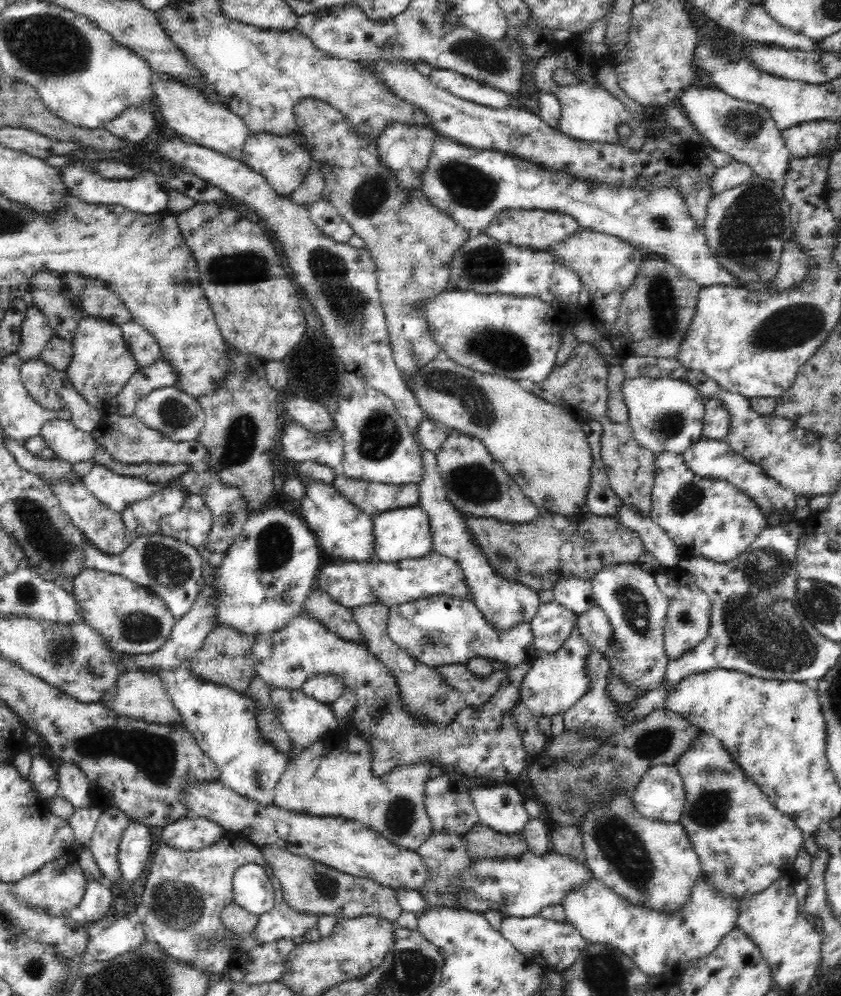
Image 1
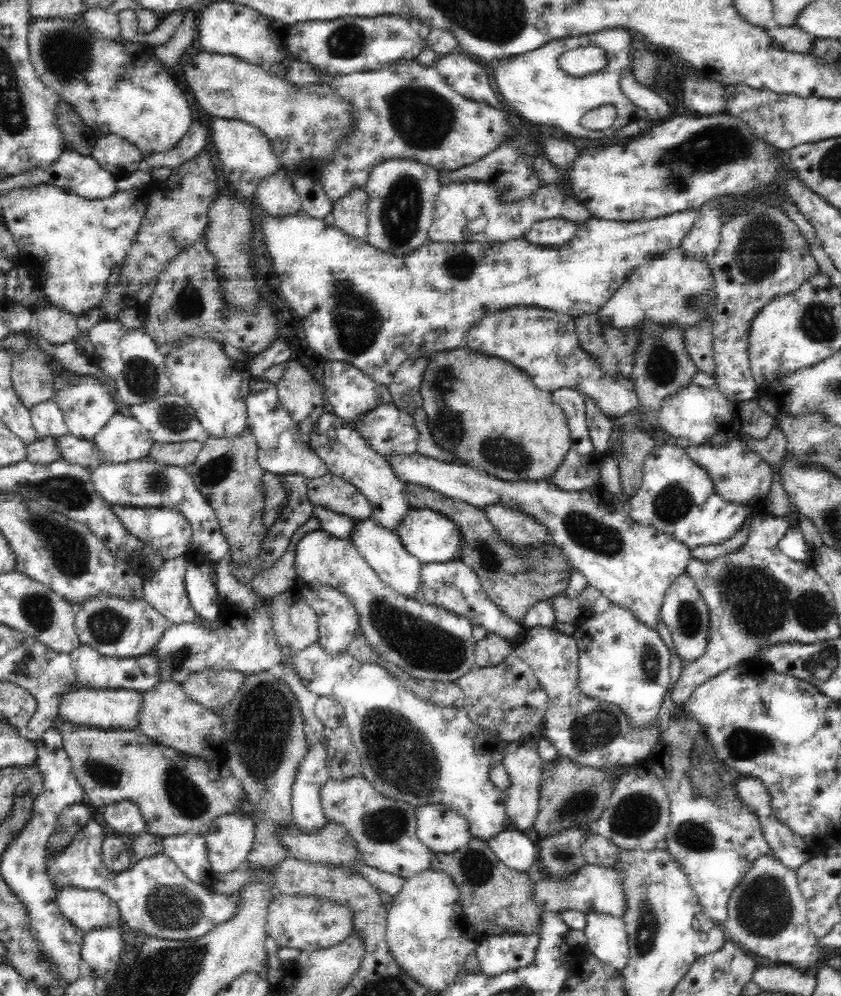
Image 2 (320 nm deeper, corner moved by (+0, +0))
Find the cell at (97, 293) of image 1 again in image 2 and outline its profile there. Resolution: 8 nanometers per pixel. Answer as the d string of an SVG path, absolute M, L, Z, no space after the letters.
M206 147L194 158L173 168L165 181L150 186L149 209L124 259L118 282L98 306L105 312L104 320L114 321L116 312L122 308L144 306L154 291L158 274L177 254L203 237L208 222L208 206L217 192L218 177L211 158Z

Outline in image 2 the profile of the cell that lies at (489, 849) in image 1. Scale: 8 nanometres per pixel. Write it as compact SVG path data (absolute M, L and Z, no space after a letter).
M472 838L463 849L455 853L433 853L429 868L446 873L457 886L460 912L478 933L478 938L504 933L531 935L538 928L540 909L534 900L532 880L500 862L488 843Z

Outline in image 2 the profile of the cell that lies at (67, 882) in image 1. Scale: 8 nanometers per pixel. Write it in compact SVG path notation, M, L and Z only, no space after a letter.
M64 887L57 892L56 904L60 912L85 933L104 927L120 927L121 912L116 903L98 891Z

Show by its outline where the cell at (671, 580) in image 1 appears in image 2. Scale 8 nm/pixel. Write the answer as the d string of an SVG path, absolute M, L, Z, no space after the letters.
M678 577L672 586L665 592L664 602L661 608L661 620L672 634L678 656L685 664L700 658L708 645L707 635L709 632L708 607L697 589L692 578Z

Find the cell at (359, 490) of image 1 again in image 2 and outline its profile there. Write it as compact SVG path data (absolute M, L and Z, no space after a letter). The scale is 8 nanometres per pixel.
M330 472L307 480L309 502L314 508L324 508L358 521L371 516L371 506L358 489Z

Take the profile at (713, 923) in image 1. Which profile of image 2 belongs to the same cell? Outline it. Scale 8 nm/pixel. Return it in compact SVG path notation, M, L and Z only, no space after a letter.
M593 912L587 914L585 933L587 950L600 962L622 972L629 959L625 920Z

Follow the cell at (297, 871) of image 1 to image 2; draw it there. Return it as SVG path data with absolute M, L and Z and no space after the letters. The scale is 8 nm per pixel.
M278 892L269 906L267 935L279 947L285 946L312 952L319 948L336 946L346 940L352 930L350 916L352 916L352 911L348 907L336 905L332 901L316 899L312 895L309 897L288 896Z

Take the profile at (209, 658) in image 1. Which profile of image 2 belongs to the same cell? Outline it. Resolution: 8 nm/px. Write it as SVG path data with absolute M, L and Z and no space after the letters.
M206 669L191 674L183 689L192 701L218 712L226 708L247 676L234 670Z

